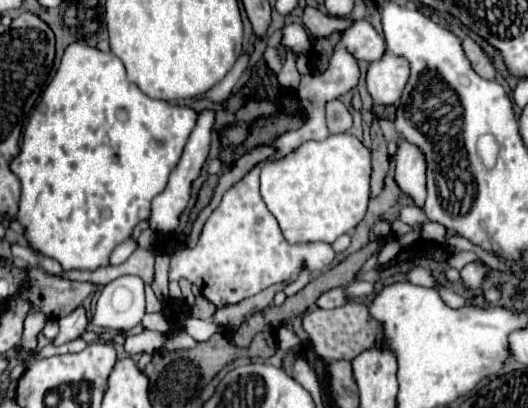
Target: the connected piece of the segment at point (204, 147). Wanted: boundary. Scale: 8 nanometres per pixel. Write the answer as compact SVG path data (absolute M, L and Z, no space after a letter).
M203 110L197 118L197 126L193 128L187 144L185 144L185 150L183 150L183 156L179 160L179 164L175 166L175 170L171 172L171 178L169 178L169 184L165 188L163 194L159 194L155 200L153 200L153 206L151 206L151 228L155 232L175 232L179 228L179 216L181 212L187 208L189 204L189 198L191 198L191 184L193 180L201 174L201 168L205 164L205 160L209 158L209 150L211 150L211 136L213 136L213 126L215 126L215 110Z

